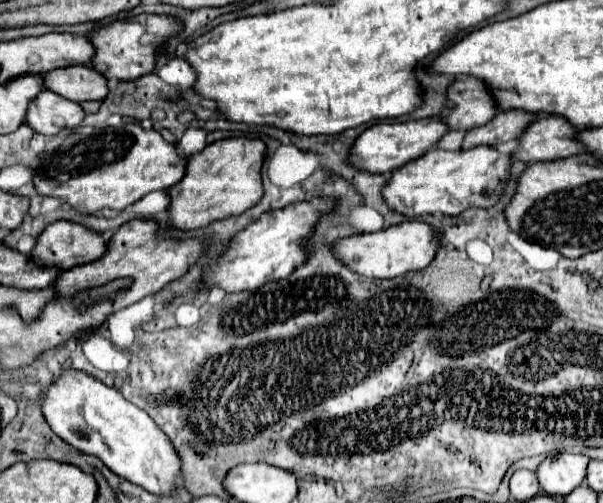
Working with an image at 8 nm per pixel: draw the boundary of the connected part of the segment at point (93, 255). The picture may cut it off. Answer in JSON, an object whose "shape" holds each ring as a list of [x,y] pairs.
{"shape":[[[56,221],[52,225],[48,225],[36,239],[36,245],[30,253],[30,259],[34,259],[34,263],[38,267],[58,267],[58,269],[72,269],[74,265],[84,265],[88,261],[98,259],[100,255],[104,255],[106,251],[106,241],[102,239],[100,233],[90,231],[84,225],[78,223],[70,223],[70,221]]]}

